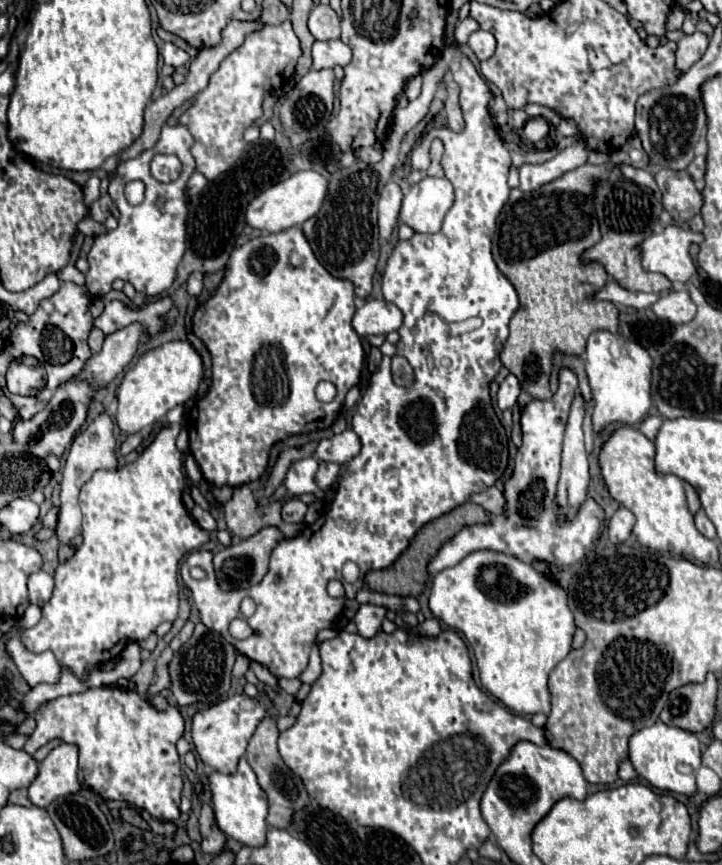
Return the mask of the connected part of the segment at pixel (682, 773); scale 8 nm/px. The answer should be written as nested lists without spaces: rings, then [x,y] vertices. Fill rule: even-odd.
[[[657,720],[653,726],[635,732],[629,738],[629,760],[635,772],[651,786],[677,794],[693,794],[697,790],[695,774],[701,766],[701,748],[693,732],[685,732],[677,726],[667,726]]]

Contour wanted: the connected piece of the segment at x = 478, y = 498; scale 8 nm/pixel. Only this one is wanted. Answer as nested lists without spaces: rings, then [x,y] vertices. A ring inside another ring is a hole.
[[[489,486],[489,488],[485,488],[485,492],[475,492],[471,496],[471,502],[483,506],[489,514],[499,514],[503,510],[505,498],[503,498],[503,492],[499,488]]]

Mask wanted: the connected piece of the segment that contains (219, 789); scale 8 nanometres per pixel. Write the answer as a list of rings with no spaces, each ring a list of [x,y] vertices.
[[[245,758],[239,760],[235,774],[221,774],[211,772],[209,774],[209,788],[211,788],[211,802],[217,826],[223,830],[223,834],[235,838],[237,842],[245,846],[263,846],[265,844],[265,816],[267,816],[267,798],[261,786],[257,784],[255,772],[247,764]]]

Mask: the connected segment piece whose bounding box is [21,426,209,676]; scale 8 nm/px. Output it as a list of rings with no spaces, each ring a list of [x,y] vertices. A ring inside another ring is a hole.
[[[171,426],[161,428],[161,432],[151,442],[151,446],[145,448],[143,454],[133,464],[121,466],[121,468],[117,468],[113,472],[109,472],[109,470],[97,470],[93,474],[93,478],[81,488],[79,504],[81,504],[81,512],[83,512],[83,544],[75,550],[75,554],[69,560],[65,560],[63,564],[57,566],[57,570],[55,570],[55,590],[53,590],[51,600],[43,606],[43,616],[37,622],[37,626],[27,628],[27,630],[21,632],[21,642],[27,646],[27,650],[31,650],[31,652],[51,650],[57,656],[57,660],[59,660],[59,664],[63,668],[71,668],[73,674],[83,676],[83,672],[95,670],[95,668],[99,668],[99,664],[119,658],[119,654],[123,652],[123,648],[129,642],[137,642],[137,640],[147,638],[151,632],[155,632],[155,628],[161,622],[165,622],[165,620],[173,622],[177,618],[177,612],[179,612],[179,582],[177,582],[179,564],[181,564],[181,560],[189,552],[197,550],[199,546],[203,546],[209,540],[209,532],[205,532],[203,528],[199,528],[197,522],[189,516],[189,512],[183,506],[183,500],[181,500],[183,488],[185,488],[185,476],[183,476],[183,470],[181,470],[183,468],[183,464],[181,464],[183,454],[177,450],[175,438],[177,438],[177,430],[175,428],[171,428]]]

